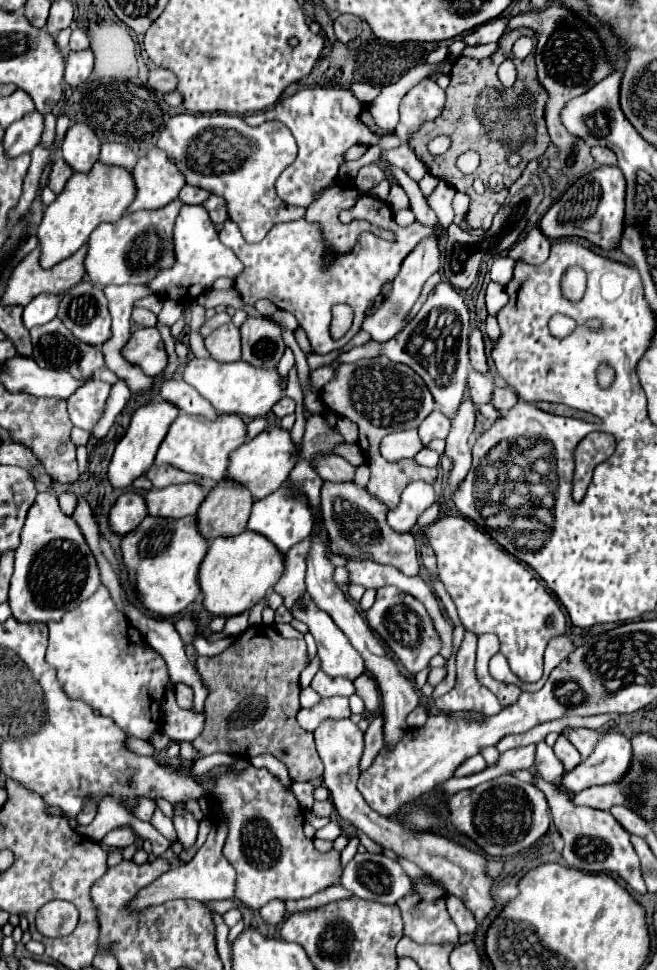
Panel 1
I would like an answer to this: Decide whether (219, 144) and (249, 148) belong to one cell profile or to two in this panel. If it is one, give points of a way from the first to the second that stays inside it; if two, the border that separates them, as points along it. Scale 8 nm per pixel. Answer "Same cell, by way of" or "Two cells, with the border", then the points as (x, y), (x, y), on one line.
Same cell, by way of (234, 149)

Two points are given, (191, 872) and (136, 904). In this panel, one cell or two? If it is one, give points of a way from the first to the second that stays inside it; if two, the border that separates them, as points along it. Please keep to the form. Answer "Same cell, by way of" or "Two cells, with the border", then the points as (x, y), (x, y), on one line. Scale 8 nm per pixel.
Same cell, by way of (167, 892)

